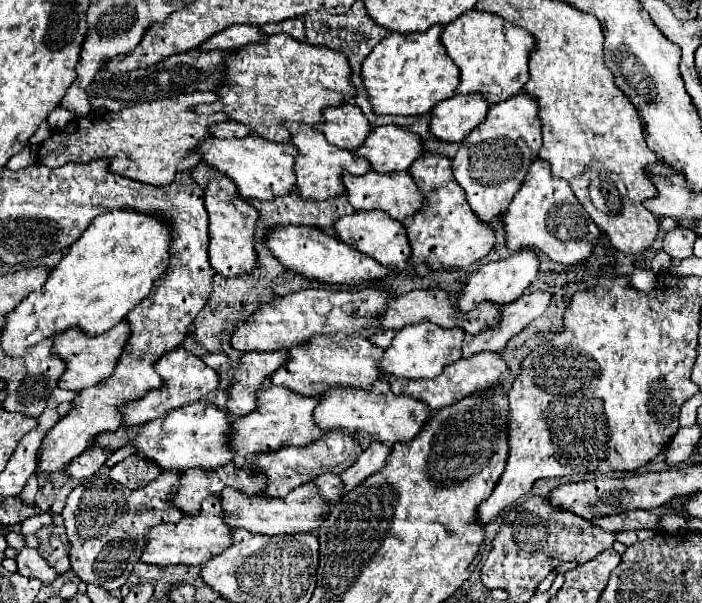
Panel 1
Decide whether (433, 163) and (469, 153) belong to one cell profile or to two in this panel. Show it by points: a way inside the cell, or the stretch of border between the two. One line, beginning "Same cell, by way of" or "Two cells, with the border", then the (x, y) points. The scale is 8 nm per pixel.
Two cells, with the border (452, 159), (455, 181), (466, 192), (470, 208), (478, 215), (480, 220), (491, 223)

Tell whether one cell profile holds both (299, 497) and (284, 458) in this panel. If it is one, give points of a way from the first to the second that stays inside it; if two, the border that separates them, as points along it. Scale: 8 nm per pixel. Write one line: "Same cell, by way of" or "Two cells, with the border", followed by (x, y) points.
Two cells, with the border (263, 493), (271, 497), (284, 497), (294, 488), (314, 481)

